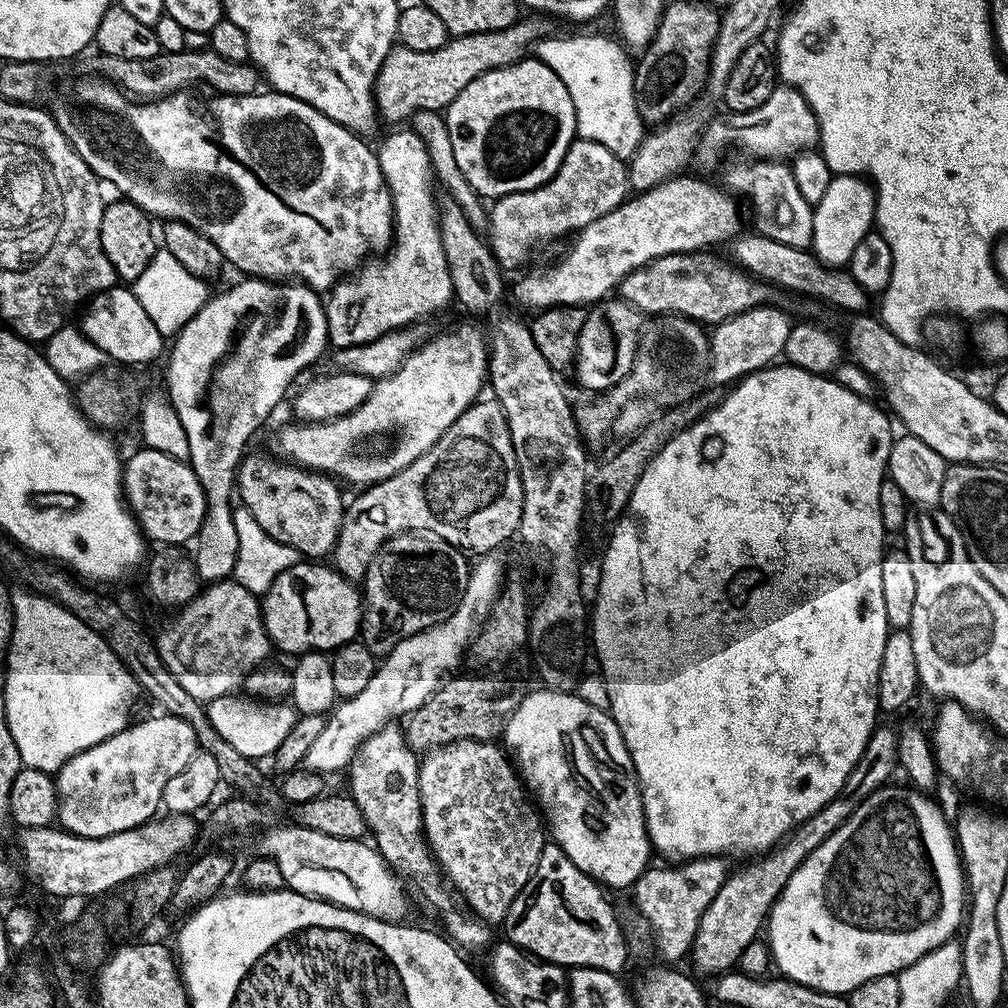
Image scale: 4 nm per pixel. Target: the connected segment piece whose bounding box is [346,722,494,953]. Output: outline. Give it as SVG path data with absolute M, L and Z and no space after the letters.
M388 723L361 742L360 748L354 753L346 768L347 791L358 810L362 810L362 818L368 823L368 832L373 836L371 839L376 851L384 857L393 872L420 891L421 898L436 911L441 924L439 927L446 933L447 939L465 953L476 952L484 947L487 949L494 940L493 929L461 903L437 864L436 857L432 855L432 846L424 834L424 811L418 790L419 773L420 760L417 753L408 747L401 725Z

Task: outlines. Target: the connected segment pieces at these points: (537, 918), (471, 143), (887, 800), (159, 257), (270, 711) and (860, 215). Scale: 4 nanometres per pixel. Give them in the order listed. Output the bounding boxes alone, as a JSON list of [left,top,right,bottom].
[[502,842,630,974],[446,58,576,198],[766,782,966,994],[134,250,210,338],[207,694,298,762],[811,174,876,266]]

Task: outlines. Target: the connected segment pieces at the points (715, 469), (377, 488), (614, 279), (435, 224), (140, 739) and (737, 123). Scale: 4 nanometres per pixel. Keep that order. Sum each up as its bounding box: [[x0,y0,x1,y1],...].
[[590,362,894,858],[330,398,522,582],[517,175,741,310],[327,130,454,350],[55,714,198,838],[694,86,820,164]]

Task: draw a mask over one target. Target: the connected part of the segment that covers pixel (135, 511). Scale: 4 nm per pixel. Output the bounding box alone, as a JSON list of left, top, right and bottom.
[123,447,208,546]

